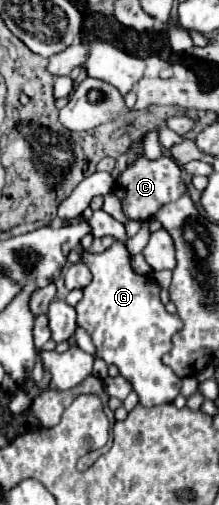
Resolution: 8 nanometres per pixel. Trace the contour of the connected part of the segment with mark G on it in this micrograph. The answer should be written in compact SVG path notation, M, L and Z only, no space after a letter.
M115 242L101 254L85 252L83 262L89 266L93 280L83 290L85 296L75 308L77 326L91 336L97 346L97 356L107 364L115 364L121 376L133 384L143 406L173 402L181 390L181 378L173 374L161 358L169 352L171 336L181 328L181 320L161 304L159 286L149 276L133 272L123 242Z

